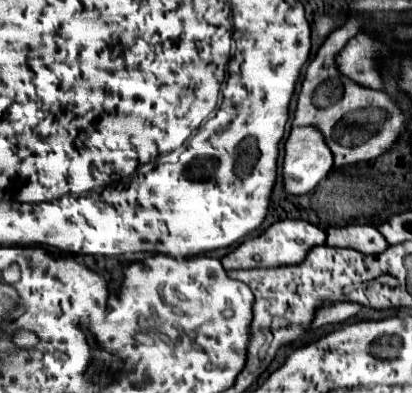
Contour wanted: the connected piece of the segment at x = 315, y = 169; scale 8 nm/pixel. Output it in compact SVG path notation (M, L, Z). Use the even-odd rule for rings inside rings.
M292 127L292 133L286 141L286 155L284 155L284 189L292 195L304 195L312 191L320 179L328 175L328 171L334 167L334 155L330 147L326 147L326 141L322 139L322 131L318 127Z

